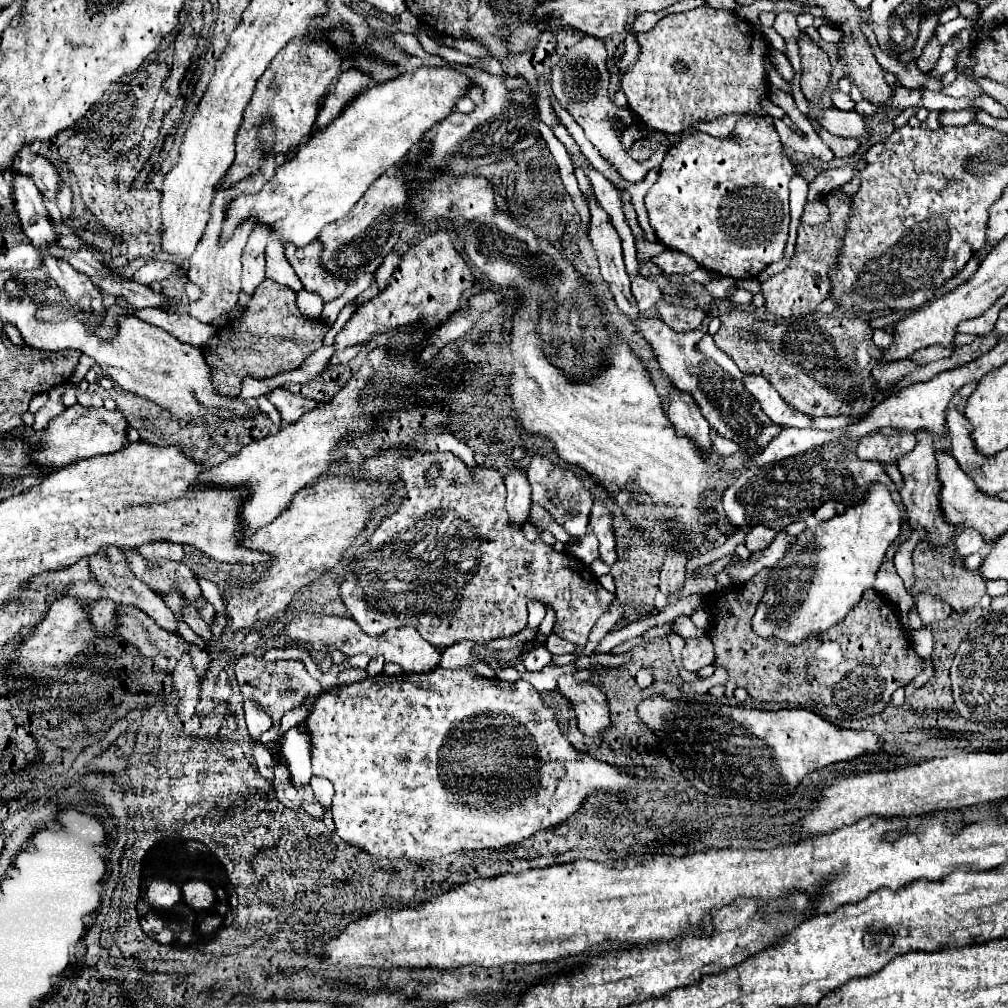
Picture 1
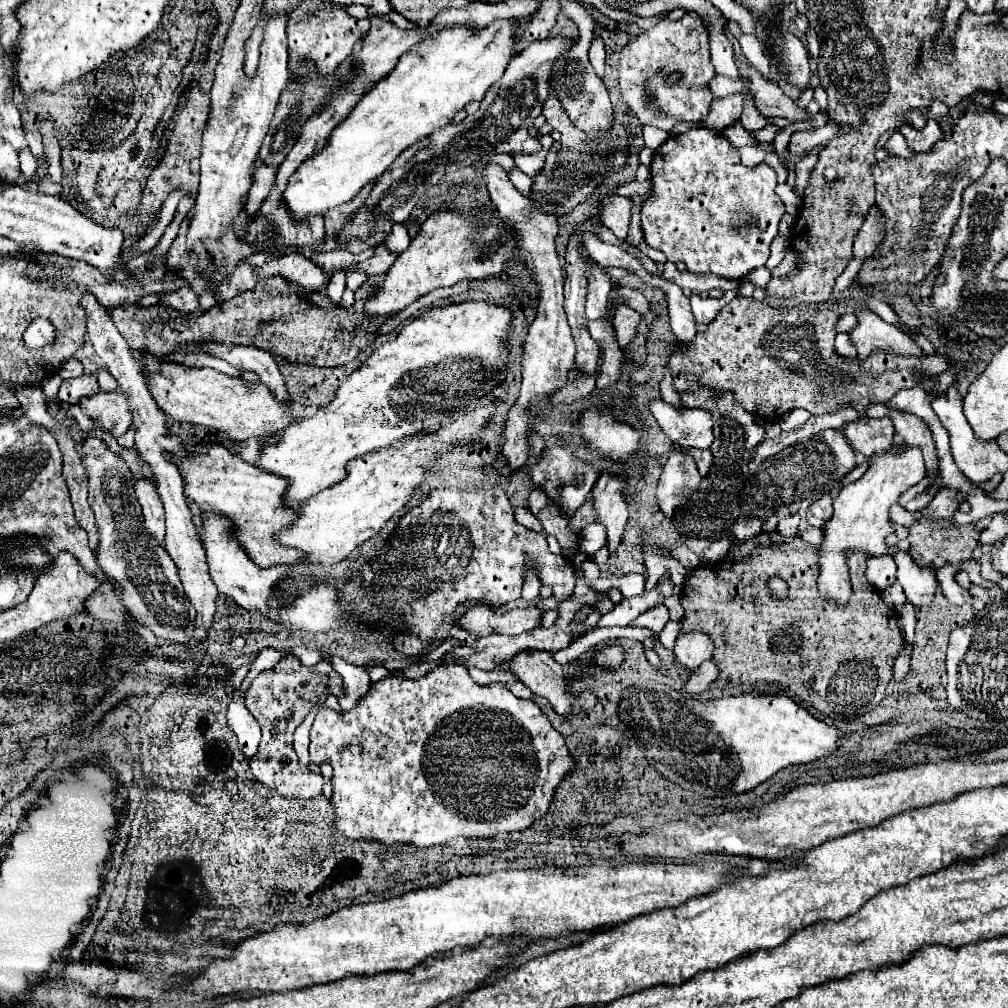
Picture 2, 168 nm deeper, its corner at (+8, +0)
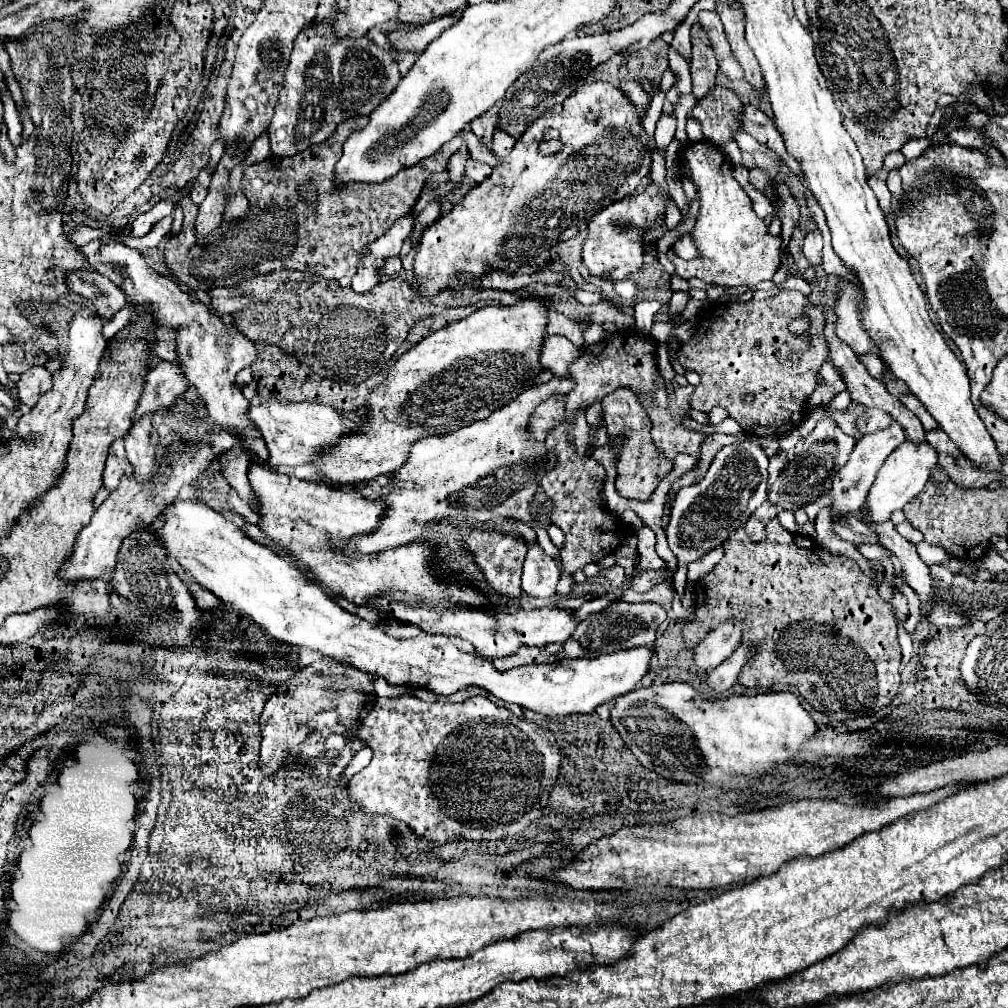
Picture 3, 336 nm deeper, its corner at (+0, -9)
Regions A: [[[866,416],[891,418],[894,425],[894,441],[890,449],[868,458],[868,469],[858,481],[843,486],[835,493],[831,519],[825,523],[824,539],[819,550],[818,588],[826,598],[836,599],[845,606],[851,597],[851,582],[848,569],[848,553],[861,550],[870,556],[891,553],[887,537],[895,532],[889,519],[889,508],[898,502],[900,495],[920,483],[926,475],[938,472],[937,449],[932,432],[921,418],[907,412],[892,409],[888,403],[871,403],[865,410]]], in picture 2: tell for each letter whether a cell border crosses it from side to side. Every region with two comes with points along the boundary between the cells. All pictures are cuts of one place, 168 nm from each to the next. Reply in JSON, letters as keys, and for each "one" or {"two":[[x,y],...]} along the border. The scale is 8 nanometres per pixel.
{"A":{"two":[[892,446],[916,445],[921,451],[925,470],[928,473]]}}

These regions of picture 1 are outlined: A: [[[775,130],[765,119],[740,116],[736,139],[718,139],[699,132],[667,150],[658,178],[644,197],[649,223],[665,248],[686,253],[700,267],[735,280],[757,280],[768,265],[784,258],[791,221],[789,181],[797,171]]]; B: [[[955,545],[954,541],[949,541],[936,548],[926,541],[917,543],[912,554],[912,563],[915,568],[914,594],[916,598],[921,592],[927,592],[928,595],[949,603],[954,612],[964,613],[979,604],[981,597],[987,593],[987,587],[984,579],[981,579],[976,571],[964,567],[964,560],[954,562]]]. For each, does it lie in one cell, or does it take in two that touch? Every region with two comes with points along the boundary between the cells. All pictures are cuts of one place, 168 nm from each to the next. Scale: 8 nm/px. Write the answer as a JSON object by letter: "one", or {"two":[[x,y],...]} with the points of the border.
{"A":"one","B":"one"}

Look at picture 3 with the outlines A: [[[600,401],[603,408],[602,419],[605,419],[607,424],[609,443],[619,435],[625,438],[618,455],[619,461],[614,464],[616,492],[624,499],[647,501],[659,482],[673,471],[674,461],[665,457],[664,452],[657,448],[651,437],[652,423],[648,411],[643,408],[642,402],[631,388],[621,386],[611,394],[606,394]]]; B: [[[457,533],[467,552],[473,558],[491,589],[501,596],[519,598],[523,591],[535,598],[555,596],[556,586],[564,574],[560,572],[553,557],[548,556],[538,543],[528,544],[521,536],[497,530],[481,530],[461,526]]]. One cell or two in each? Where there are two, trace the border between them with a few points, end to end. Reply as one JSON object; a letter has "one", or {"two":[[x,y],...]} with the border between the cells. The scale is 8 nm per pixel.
{"A":"one","B":{"two":[[528,544],[521,565],[520,586],[524,590]]}}

